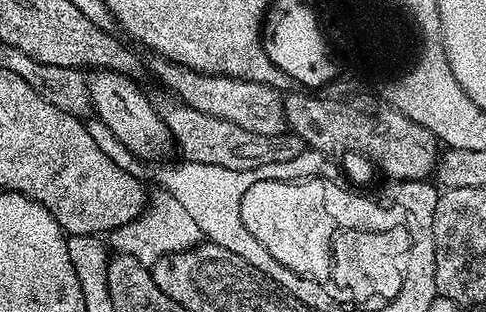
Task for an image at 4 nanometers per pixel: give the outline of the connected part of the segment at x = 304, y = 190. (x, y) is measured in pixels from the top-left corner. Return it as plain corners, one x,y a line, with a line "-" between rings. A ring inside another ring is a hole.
322,176
297,182
260,180
252,184
248,192
244,192
244,200
240,200
240,220
244,220
244,228
248,228
248,232
260,240
260,244
264,244
272,260
280,260
284,268
311,278
314,274
326,273
326,242
330,242
330,218
326,218
326,202
330,202
330,190
322,186

